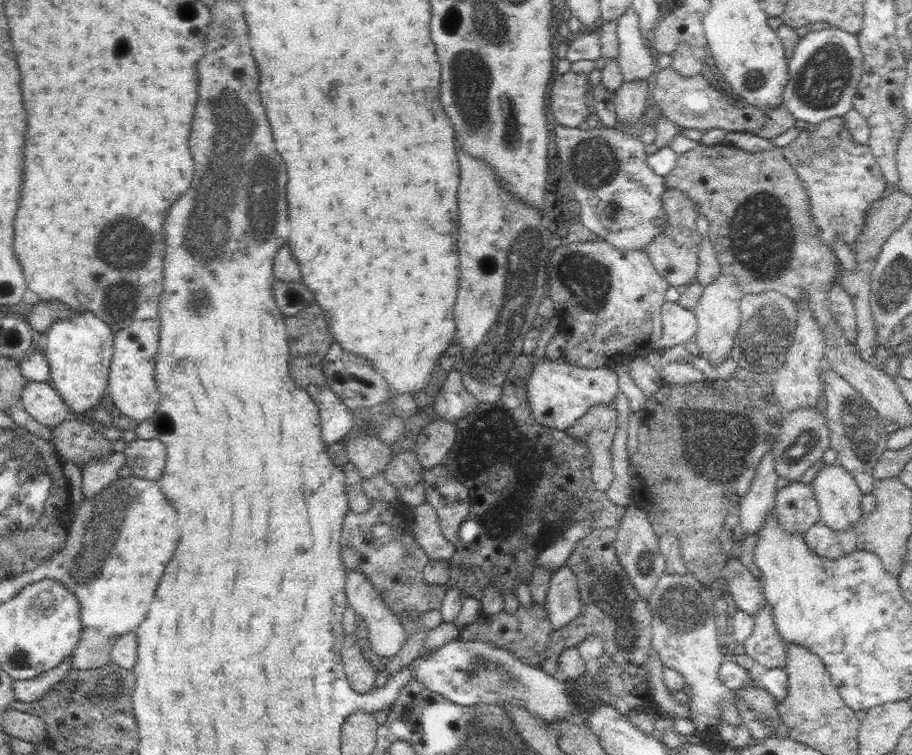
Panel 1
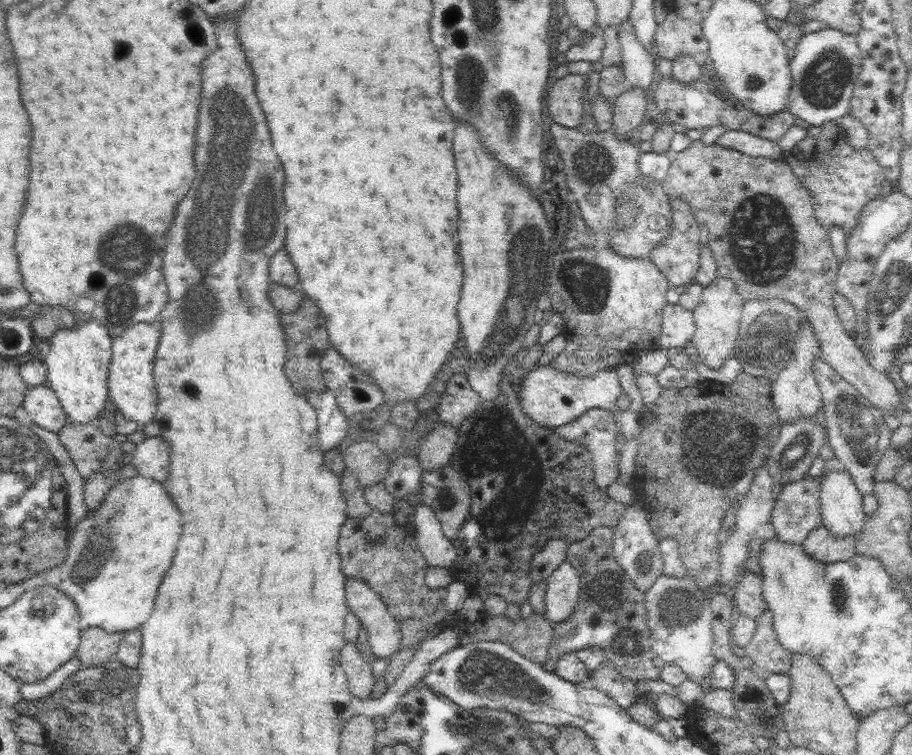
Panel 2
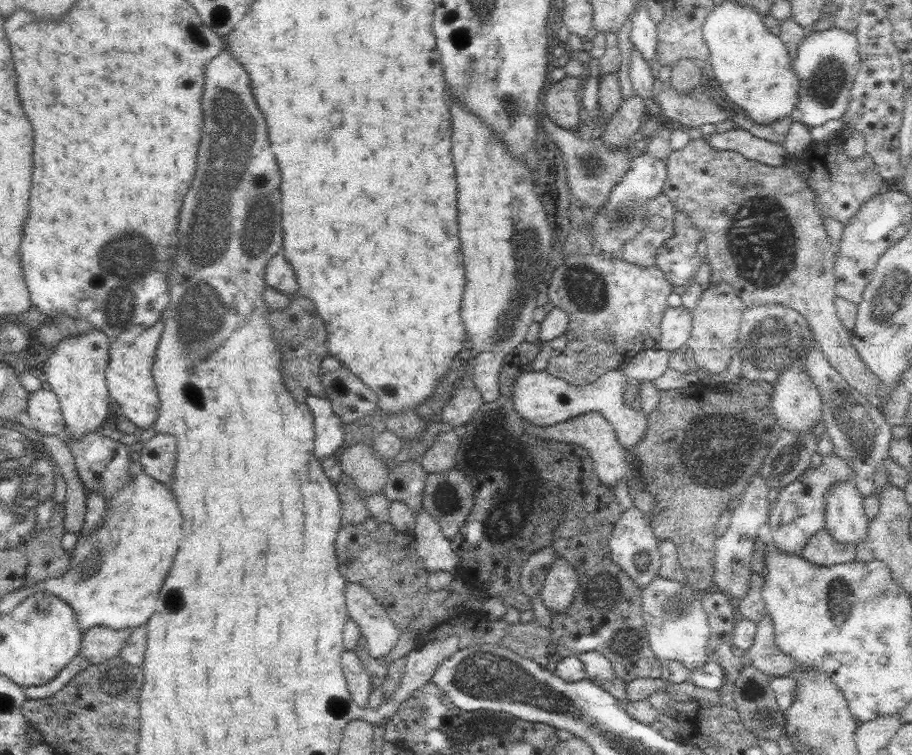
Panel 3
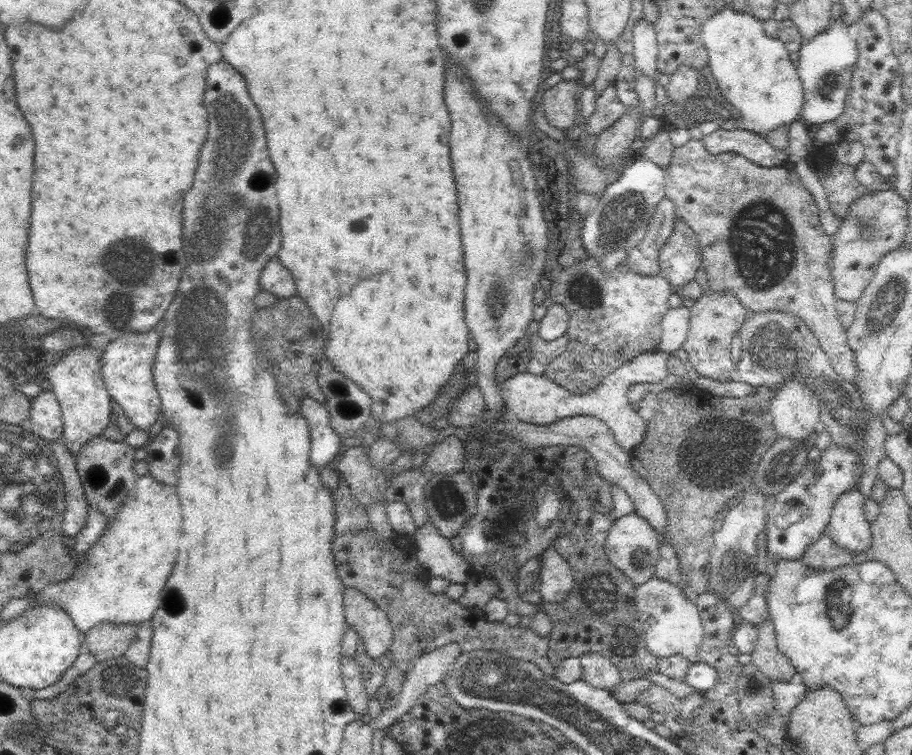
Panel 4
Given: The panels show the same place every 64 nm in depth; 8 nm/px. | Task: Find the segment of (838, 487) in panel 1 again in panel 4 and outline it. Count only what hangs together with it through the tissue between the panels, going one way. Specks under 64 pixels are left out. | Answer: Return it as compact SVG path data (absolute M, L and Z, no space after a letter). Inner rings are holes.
M853 488L837 498L831 510L831 520L825 526L825 534L831 536L839 548L847 548L853 556L871 550L873 538L871 524L865 516L863 490Z

